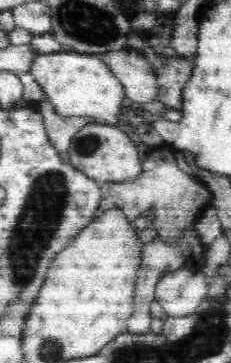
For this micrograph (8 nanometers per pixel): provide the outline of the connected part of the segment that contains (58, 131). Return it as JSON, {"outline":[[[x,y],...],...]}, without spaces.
{"outline":[[[48,97],[41,102],[35,104],[39,113],[43,116],[45,124],[45,131],[51,145],[58,151],[62,160],[70,162],[68,157],[68,150],[70,148],[71,140],[74,135],[88,123],[96,123],[98,120],[90,118],[89,116],[74,116],[66,117],[56,114],[54,107],[51,106]]]}

